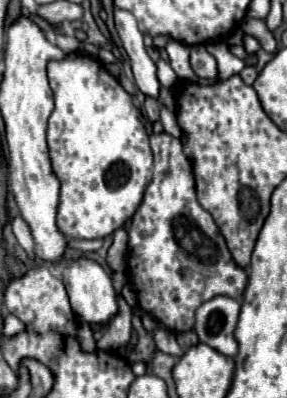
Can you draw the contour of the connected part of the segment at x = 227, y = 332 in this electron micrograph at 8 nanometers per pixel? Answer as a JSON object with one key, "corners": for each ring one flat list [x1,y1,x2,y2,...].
{"corners":[[225,295,205,301,195,315,195,333,199,341,217,349,227,357,237,355,237,341,233,337,241,305]]}

